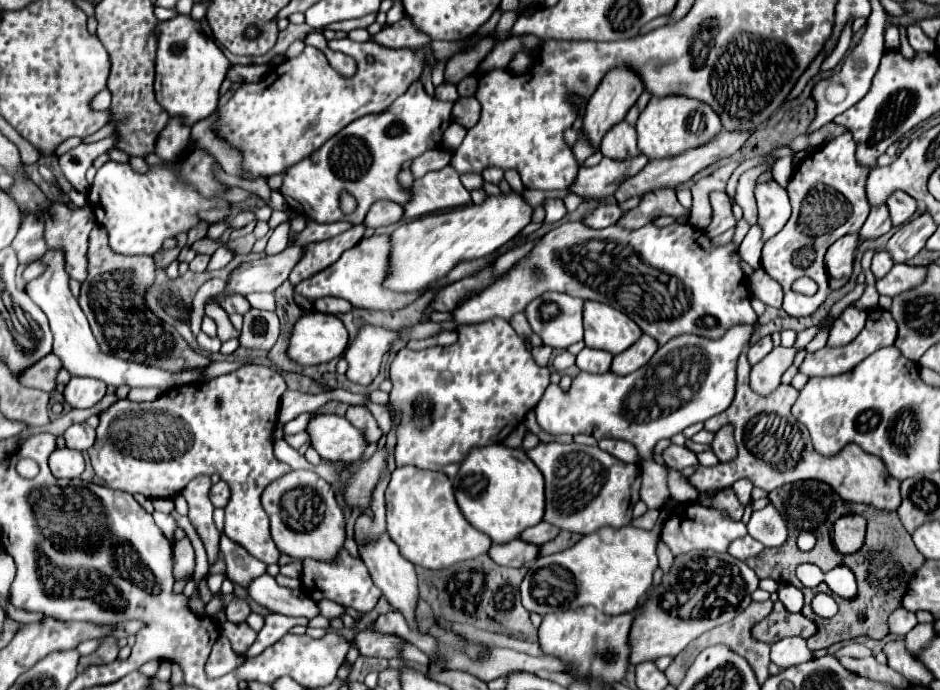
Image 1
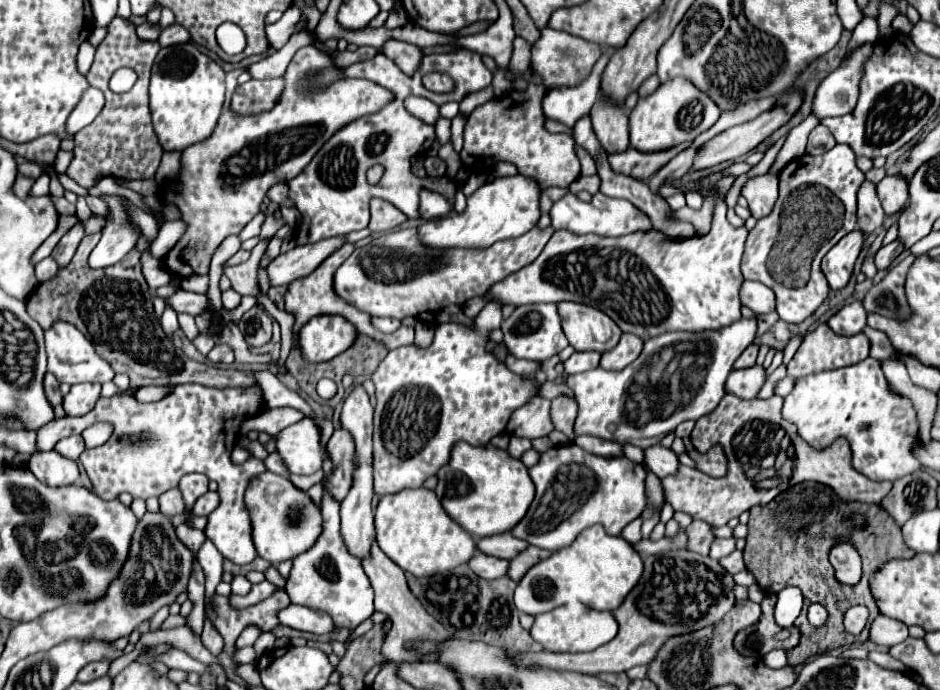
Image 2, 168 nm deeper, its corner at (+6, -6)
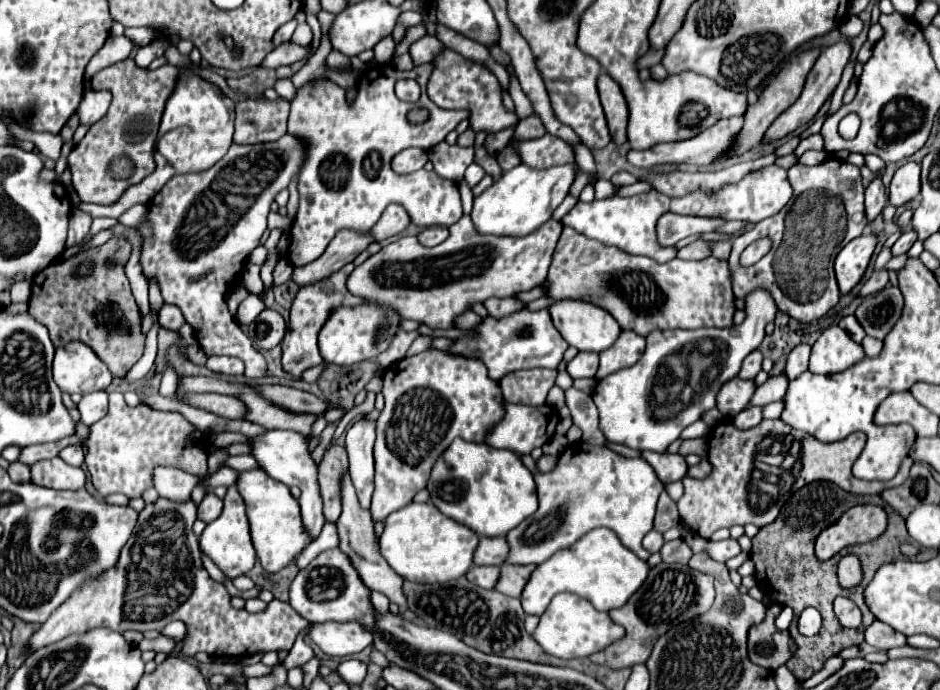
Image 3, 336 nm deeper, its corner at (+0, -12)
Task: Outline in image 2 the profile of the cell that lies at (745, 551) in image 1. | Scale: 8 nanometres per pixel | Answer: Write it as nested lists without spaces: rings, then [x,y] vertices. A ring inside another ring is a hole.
[[[733,537],[731,539],[715,539],[711,545],[711,557],[713,559],[723,559],[733,551],[735,551],[735,539]]]

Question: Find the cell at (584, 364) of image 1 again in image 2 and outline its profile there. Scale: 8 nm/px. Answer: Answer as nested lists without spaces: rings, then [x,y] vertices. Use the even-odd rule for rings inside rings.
[[[587,351],[587,353],[573,353],[563,365],[565,365],[565,373],[567,375],[575,375],[575,373],[583,373],[583,371],[591,371],[599,367],[599,359],[601,355],[597,351]]]

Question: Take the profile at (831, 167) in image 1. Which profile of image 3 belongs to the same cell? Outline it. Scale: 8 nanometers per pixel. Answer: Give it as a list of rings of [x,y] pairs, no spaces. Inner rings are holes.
[[[827,159],[815,167],[797,163],[795,167],[789,169],[789,181],[797,197],[793,197],[791,203],[788,203],[781,213],[765,219],[763,223],[757,223],[753,229],[749,229],[747,233],[743,233],[733,241],[729,267],[731,267],[733,293],[737,299],[743,299],[755,287],[767,287],[773,293],[779,311],[789,313],[793,319],[801,323],[809,323],[823,317],[831,307],[838,304],[841,293],[835,277],[835,258],[851,239],[863,235],[869,221],[865,217],[859,167],[837,159]],[[829,191],[835,191],[837,197]],[[759,237],[769,237],[773,241],[773,249],[759,263],[751,267],[741,267],[739,253]],[[837,245],[839,249],[835,253]]]

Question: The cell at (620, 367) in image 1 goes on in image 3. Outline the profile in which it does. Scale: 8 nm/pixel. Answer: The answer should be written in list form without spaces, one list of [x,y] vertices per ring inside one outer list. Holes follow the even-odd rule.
[[[621,331],[619,339],[607,351],[599,353],[601,363],[599,363],[597,379],[607,377],[623,367],[631,367],[641,357],[643,351],[645,351],[645,337],[633,331]]]

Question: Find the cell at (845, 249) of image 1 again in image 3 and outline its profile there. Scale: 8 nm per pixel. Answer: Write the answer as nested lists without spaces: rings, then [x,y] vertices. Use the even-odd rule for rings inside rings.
[[[873,233],[861,235],[853,239],[851,243],[847,243],[837,255],[835,275],[837,275],[837,283],[843,295],[849,293],[865,275],[865,269],[875,251],[875,245],[877,245],[877,237]]]

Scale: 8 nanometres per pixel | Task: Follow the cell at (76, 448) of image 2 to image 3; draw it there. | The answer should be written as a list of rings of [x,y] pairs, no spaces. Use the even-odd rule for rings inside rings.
[[[69,445],[69,447],[65,447],[61,453],[59,453],[59,457],[63,459],[63,461],[67,461],[69,465],[73,465],[73,467],[81,467],[83,465],[83,445]]]

